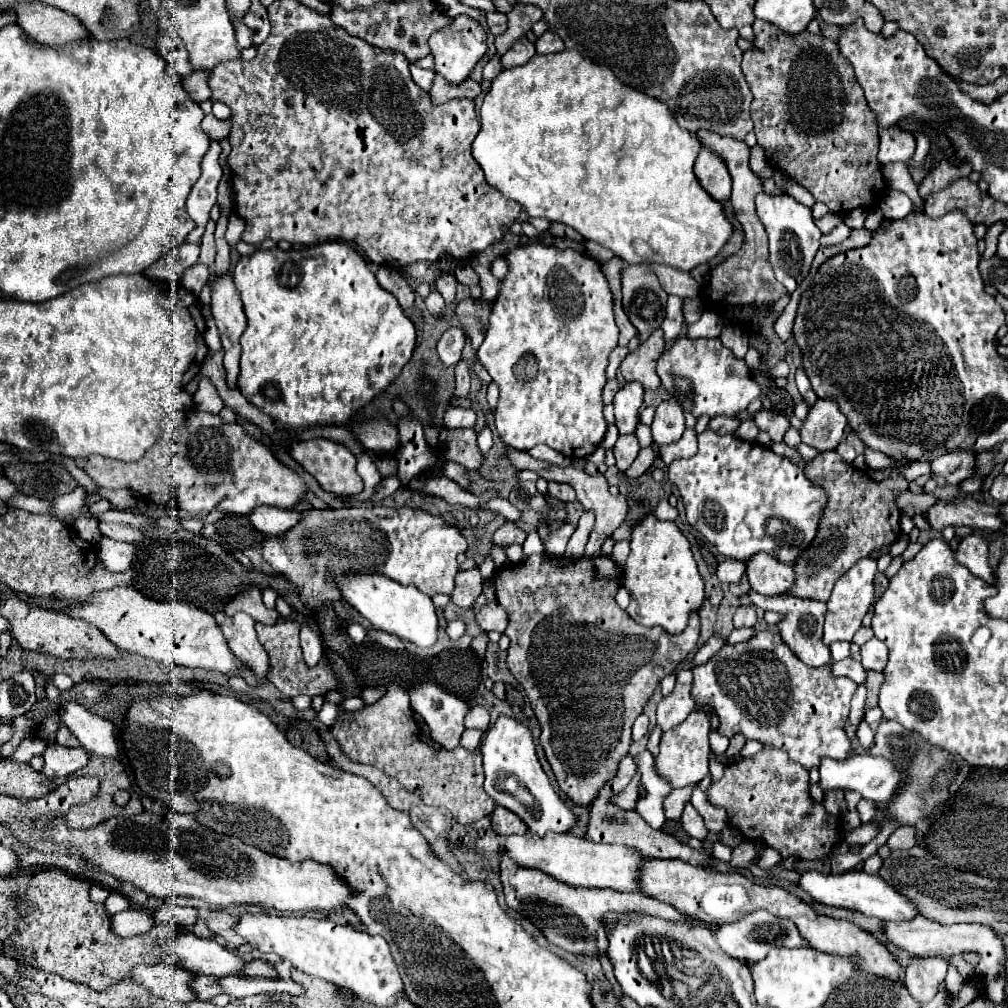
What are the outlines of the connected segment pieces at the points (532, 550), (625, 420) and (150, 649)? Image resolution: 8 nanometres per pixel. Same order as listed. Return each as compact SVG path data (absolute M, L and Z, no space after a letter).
M536 531L528 533L528 537L526 537L526 541L524 541L522 548L524 554L527 556L532 554L542 554L544 551L543 543L540 541L540 537L538 537L538 533L536 533Z
M636 381L624 383L614 395L614 415L618 433L634 433L638 425L638 409L644 401L644 387Z
M114 587L96 593L88 601L80 601L76 607L70 607L68 615L98 627L122 651L138 653L164 665L204 667L220 673L232 673L248 667L230 651L214 617L184 601L154 601L138 593L134 587Z

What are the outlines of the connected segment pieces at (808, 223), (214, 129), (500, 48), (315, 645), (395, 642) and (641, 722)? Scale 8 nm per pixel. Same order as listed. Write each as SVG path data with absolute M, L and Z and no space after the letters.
M762 193L756 197L756 207L758 217L764 223L766 233L770 237L770 265L776 273L776 279L792 293L804 281L804 277L808 277L814 255L820 247L822 233L812 219L812 211L790 195L772 197L768 193Z
M212 113L204 116L201 126L203 130L206 131L212 139L216 139L216 141L228 137L230 127L232 127L232 125L230 125L230 119L228 119L228 121L218 121Z
M518 3L516 7L514 7L514 11L510 11L508 13L508 33L504 35L504 37L496 37L496 50L500 55L504 55L506 53L506 49L514 43L514 41L518 41L520 37L524 37L526 35L526 31L530 31L532 29L532 25L536 23L536 21L540 21L542 19L542 9L538 9L538 7L526 7L526 5L522 5L522 3Z
M304 623L300 629L300 647L304 651L306 665L316 665L320 661L324 651L322 639L320 639L320 633L310 623Z
M370 631L370 638L380 644L382 647L389 648L393 651L406 650L406 644L397 636L388 634L383 631Z
M642 713L642 715L634 721L634 727L632 727L632 739L634 739L634 741L640 741L644 735L648 735L648 717Z

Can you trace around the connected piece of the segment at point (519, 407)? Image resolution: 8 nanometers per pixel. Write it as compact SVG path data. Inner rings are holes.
M532 243L516 247L506 259L510 273L502 281L486 339L478 349L480 363L500 387L500 399L494 411L498 435L516 451L528 451L544 443L564 457L584 459L596 451L606 433L602 389L606 383L608 357L612 349L618 347L618 327L614 321L608 281L594 259L572 249L558 251L554 247Z

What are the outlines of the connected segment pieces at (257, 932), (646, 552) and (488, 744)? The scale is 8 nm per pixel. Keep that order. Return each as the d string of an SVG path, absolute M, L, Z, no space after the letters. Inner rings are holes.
M250 911L238 917L234 931L262 953L274 953L290 961L296 969L352 991L376 1007L394 1005L398 993L404 989L390 955L390 947L382 935L368 935L366 931L358 931L350 925L338 925L330 919Z
M652 513L638 519L630 539L630 555L624 565L622 585L630 591L628 615L646 625L662 627L668 633L682 633L692 613L698 613L706 593L704 579L698 573L698 565L692 557L690 541L674 523L658 521Z
M500 715L496 725L492 729L488 729L484 733L484 745L482 745L482 763L484 763L484 791L502 807L510 809L512 813L516 813L528 827L528 835L532 837L546 837L546 833L568 833L576 823L578 823L578 815L566 805L566 801L560 797L560 793L554 791L554 787L550 785L548 775L544 773L538 757L536 757L536 749L534 749L534 741L530 735L530 729L522 723L518 723L512 717L504 717ZM504 777L516 777L518 785L524 787L532 797L534 797L534 805L524 805L520 799L516 799L516 795L500 791L498 789L498 779Z

